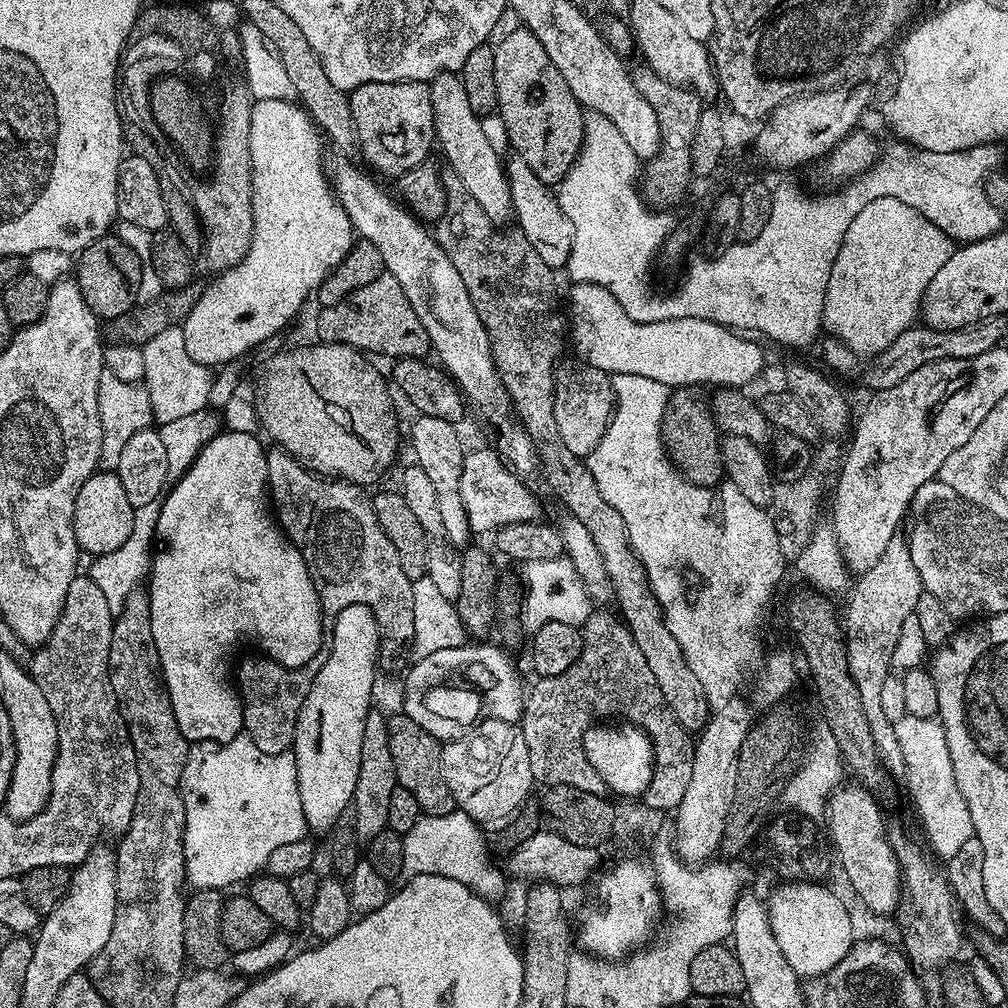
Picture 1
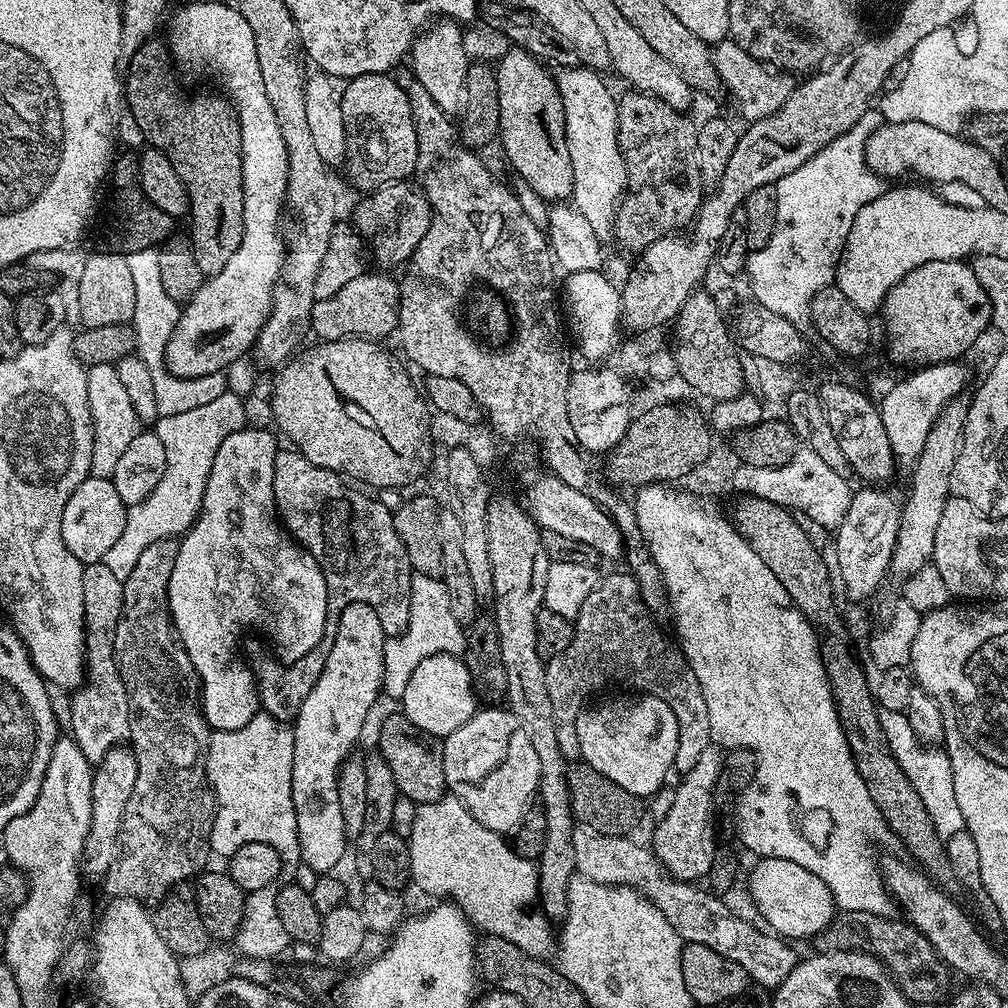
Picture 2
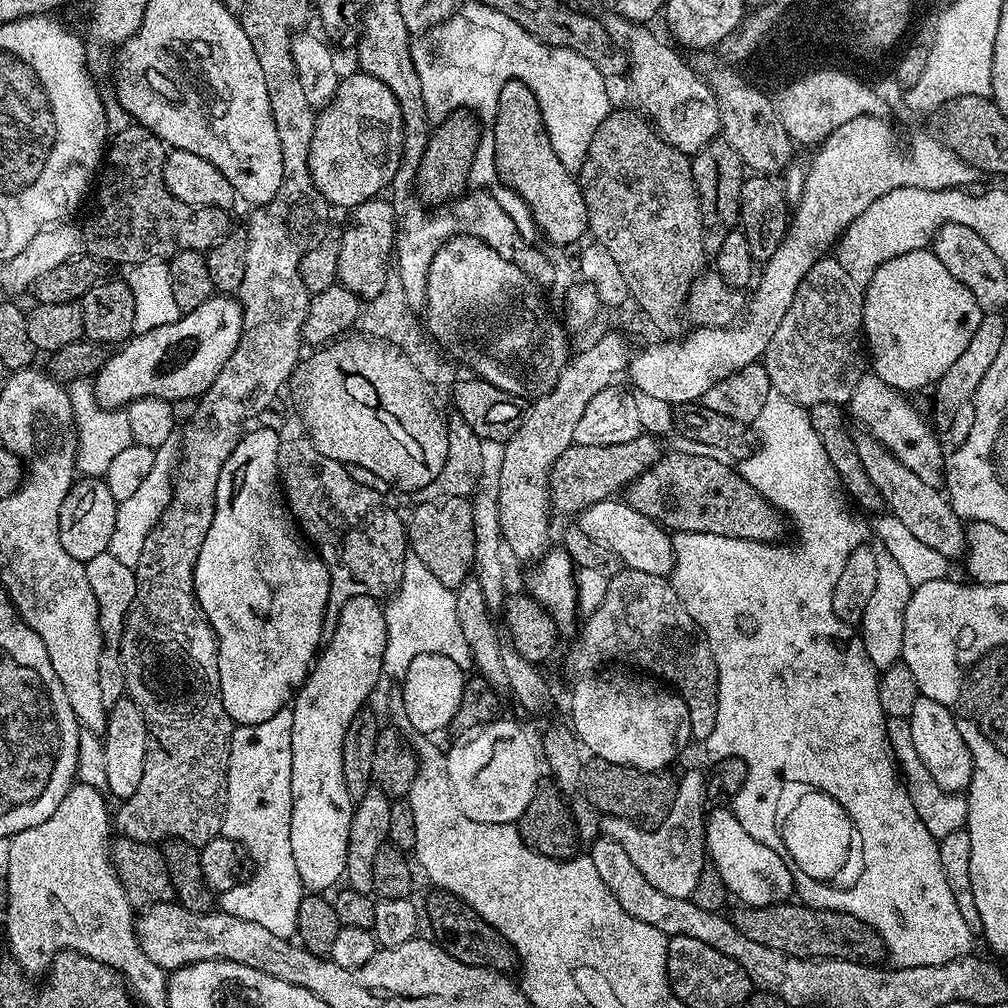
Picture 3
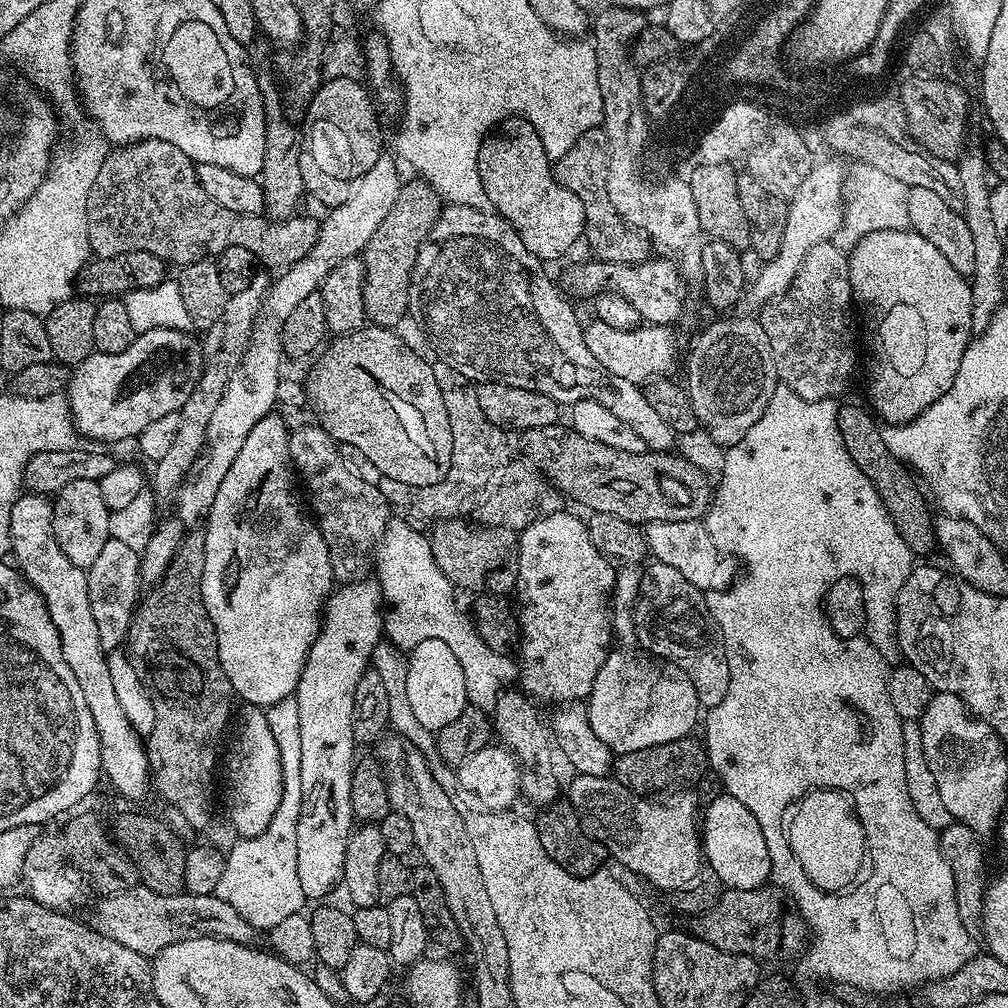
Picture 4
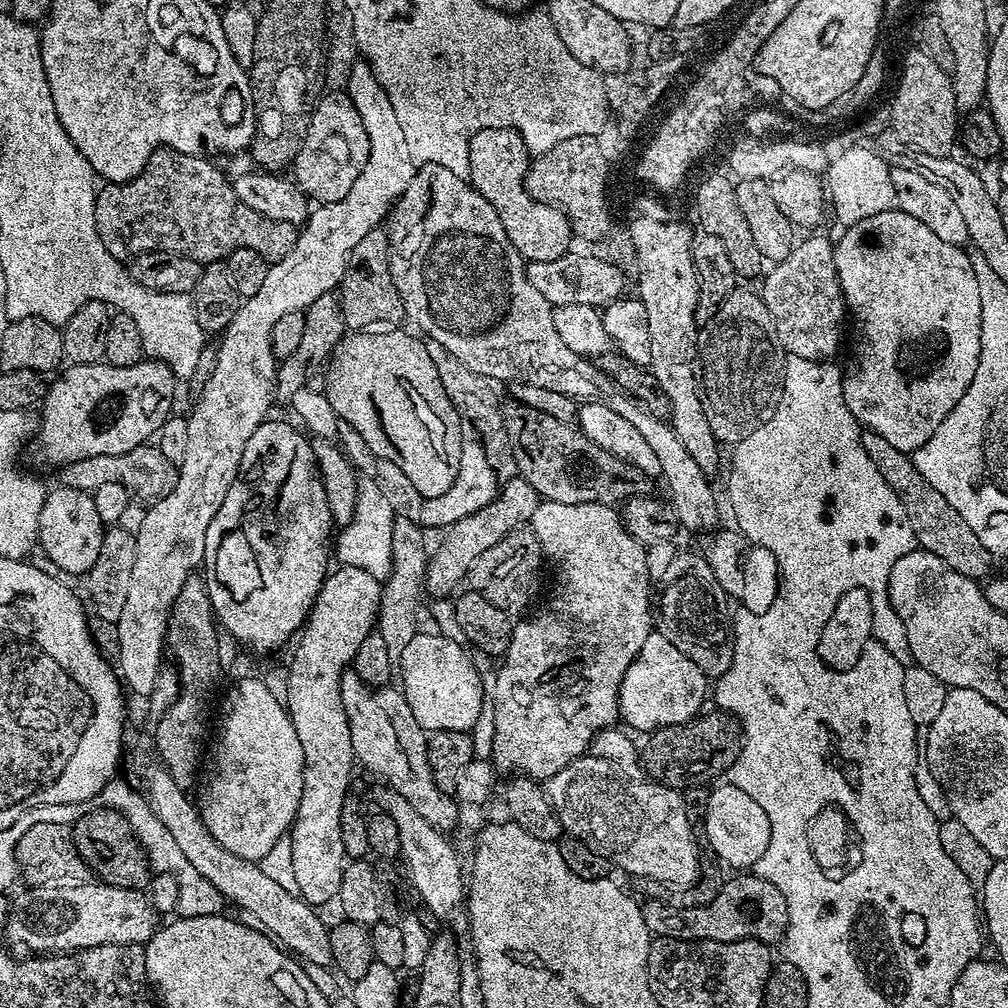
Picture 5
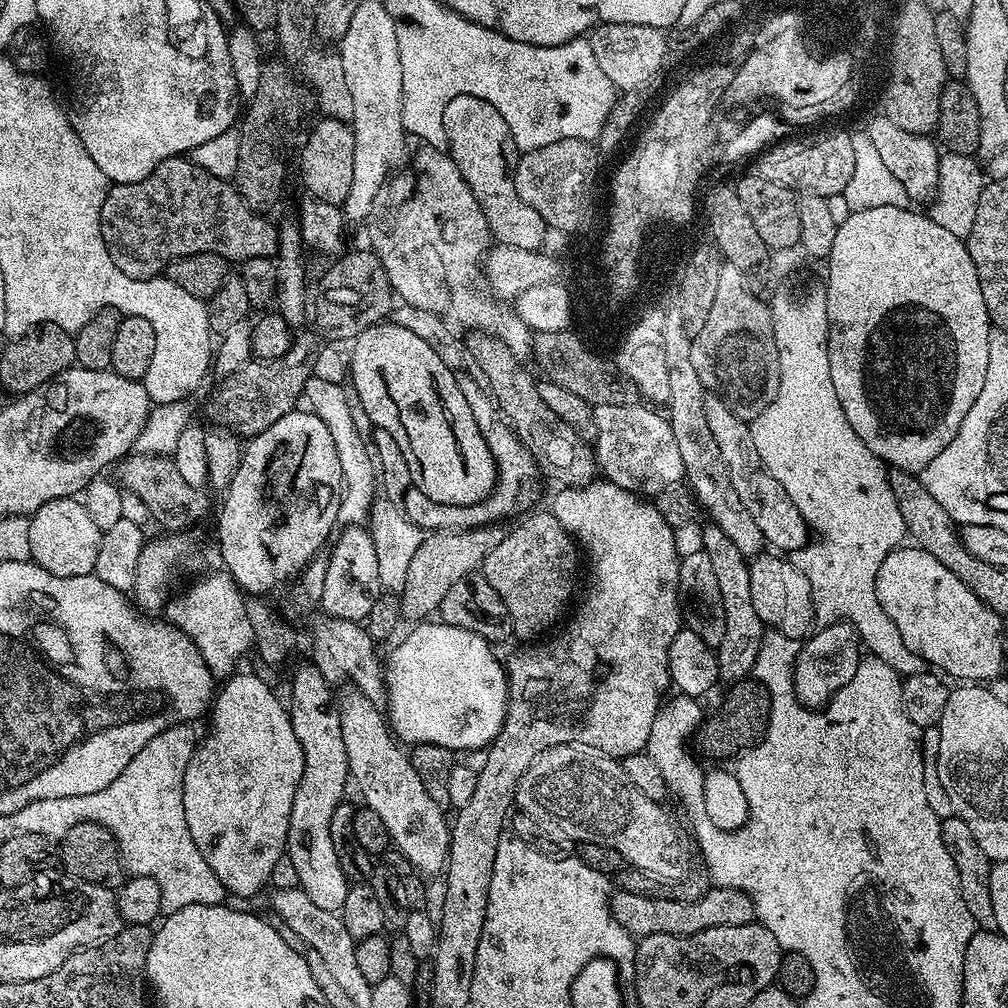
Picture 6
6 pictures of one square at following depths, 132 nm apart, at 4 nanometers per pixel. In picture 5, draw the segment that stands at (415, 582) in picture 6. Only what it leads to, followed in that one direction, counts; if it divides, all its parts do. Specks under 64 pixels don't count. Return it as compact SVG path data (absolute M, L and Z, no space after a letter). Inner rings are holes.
M517 474L512 479L505 479L488 505L448 525L441 535L445 536L441 538L436 552L434 548L428 557L428 569L424 572L423 587L429 588L434 594L433 597L436 598L447 597L449 595L447 592L455 593L461 587L459 584L463 580L465 583L477 558L486 554L490 546L498 546L498 542L502 542L506 534L521 531L531 521L534 510L540 505L541 499L542 497L534 490L534 486L530 486L530 482L526 482L523 476Z

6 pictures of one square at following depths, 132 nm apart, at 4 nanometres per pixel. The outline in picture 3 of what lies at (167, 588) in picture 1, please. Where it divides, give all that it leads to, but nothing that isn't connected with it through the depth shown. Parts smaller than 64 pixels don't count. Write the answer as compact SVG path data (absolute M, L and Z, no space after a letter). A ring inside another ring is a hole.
M256 428L253 432L252 429L245 431L234 446L230 458L226 458L226 462L222 466L222 474L218 474L214 522L210 522L210 530L206 533L206 542L202 542L202 550L198 550L198 562L192 575L196 602L203 610L208 623L211 624L213 634L216 635L216 657L218 658L222 702L226 706L226 714L230 714L230 718L237 725L266 722L266 718L274 718L274 714L278 710L286 707L289 701L295 697L300 685L307 680L324 636L324 611L330 594L328 567L324 565L322 557L310 547L309 541L305 539L296 521L293 520L287 503L282 499L282 488L278 483L280 479L278 450L281 439L281 433L276 433L272 428Z

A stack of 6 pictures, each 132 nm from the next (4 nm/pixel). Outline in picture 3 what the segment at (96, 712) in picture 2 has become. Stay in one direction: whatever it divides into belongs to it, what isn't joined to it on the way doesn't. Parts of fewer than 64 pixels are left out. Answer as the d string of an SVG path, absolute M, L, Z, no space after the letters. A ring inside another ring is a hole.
M108 551L90 558L85 564L86 578L90 578L90 590L94 590L94 602L98 602L98 626L104 639L102 654L98 658L98 687L102 690L102 702L110 709L114 702L125 699L124 671L120 657L120 643L124 633L126 614L134 602L136 593L136 573L130 566L118 562Z

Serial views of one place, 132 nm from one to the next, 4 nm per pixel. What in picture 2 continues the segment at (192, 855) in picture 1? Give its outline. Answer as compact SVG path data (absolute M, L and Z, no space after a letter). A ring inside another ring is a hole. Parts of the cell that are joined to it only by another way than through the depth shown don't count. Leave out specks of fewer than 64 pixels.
M257 711L246 726L225 732L213 731L208 738L208 755L204 757L204 774L216 799L216 817L212 827L211 851L244 850L247 844L265 844L278 857L285 869L300 868L298 822L292 797L292 771L294 770L294 734L285 721L276 720L269 712Z

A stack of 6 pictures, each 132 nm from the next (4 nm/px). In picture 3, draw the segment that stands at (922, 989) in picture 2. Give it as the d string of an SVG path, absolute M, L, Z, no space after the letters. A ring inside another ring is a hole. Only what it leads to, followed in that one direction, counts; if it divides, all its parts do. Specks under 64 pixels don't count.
M803 902L792 903L771 904L761 908L740 906L736 913L731 913L730 919L748 938L754 938L754 942L762 942L762 946L770 946L798 958L857 960L859 964L873 966L885 959L884 940L874 930L874 926L862 922L862 918L854 918L854 914L845 912L812 908Z

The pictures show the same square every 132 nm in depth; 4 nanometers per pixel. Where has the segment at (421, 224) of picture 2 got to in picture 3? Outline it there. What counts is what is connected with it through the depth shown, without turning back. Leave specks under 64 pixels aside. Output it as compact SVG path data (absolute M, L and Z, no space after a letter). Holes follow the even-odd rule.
M387 199L367 200L347 213L348 225L343 225L338 252L339 283L361 301L378 300L385 295L384 287L390 276L390 261L396 247L396 212Z

